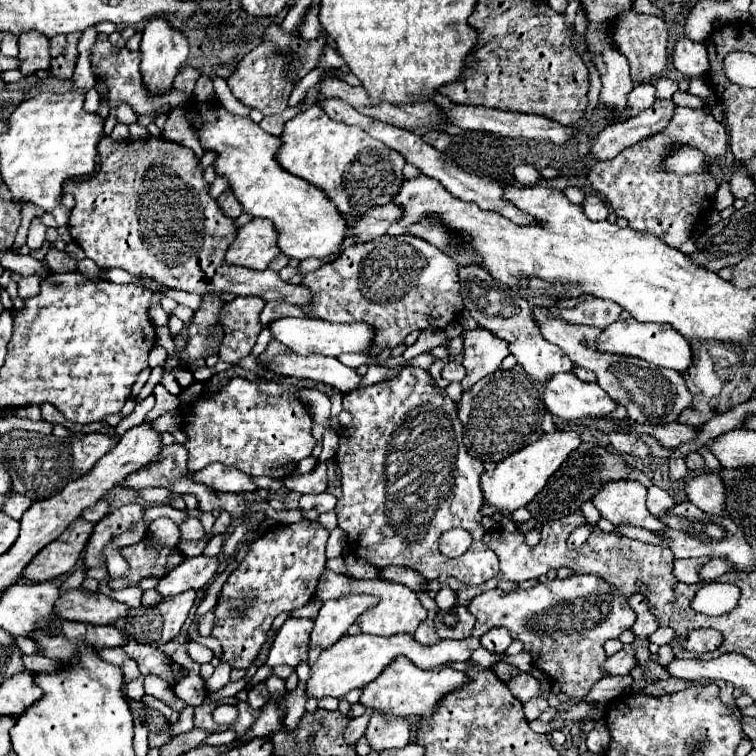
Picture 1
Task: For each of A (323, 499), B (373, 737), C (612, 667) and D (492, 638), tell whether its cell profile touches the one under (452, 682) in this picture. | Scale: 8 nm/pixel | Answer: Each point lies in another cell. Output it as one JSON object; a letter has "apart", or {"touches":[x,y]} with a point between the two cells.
{"A":"apart","B":{"touches":[389,717]},"C":"apart","D":"apart"}

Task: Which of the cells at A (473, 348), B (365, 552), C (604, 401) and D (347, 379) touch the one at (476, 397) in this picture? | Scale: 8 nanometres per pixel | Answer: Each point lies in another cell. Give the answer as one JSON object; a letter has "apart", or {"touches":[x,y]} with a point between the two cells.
{"A":{"touches":[481,378]},"B":{"touches":[463,437]},"C":{"touches":[542,398]},"D":"apart"}

